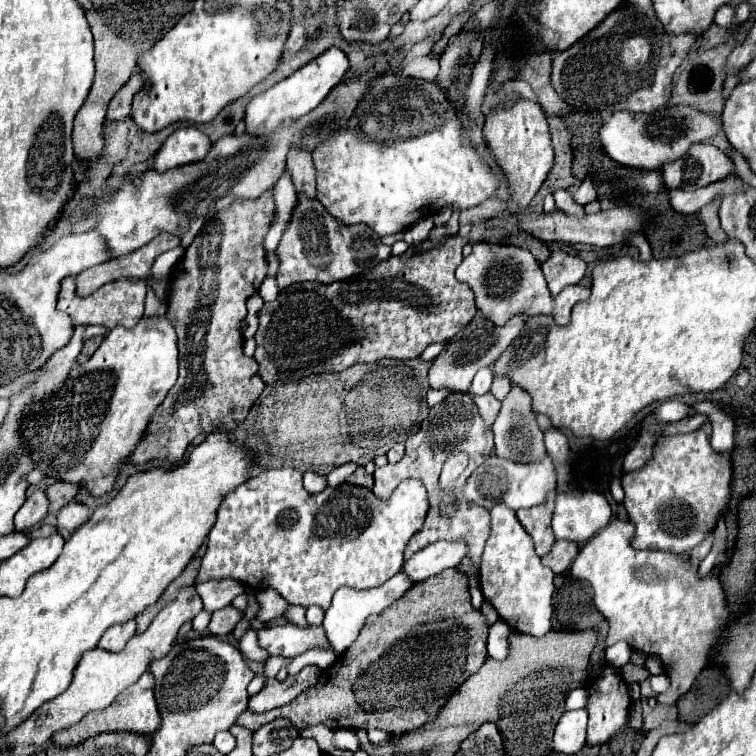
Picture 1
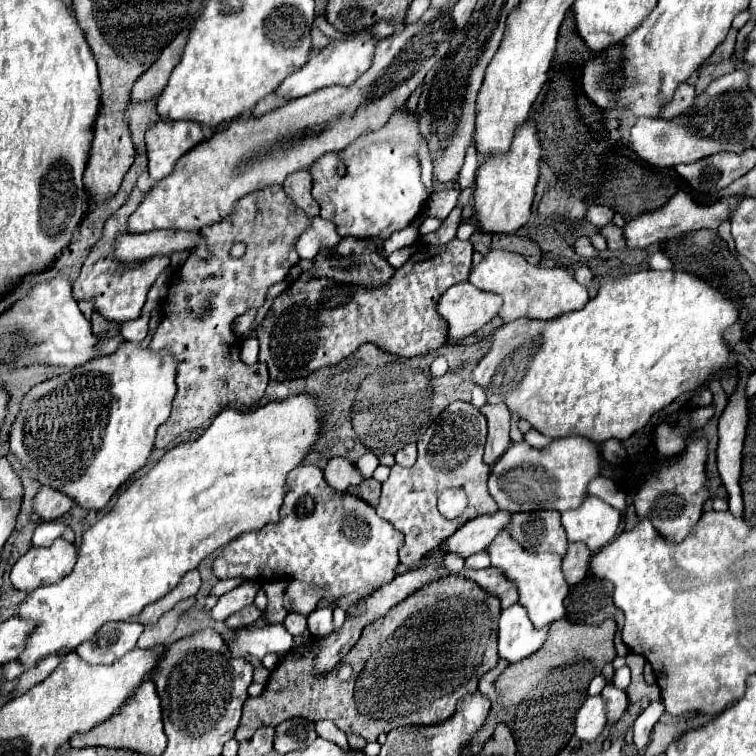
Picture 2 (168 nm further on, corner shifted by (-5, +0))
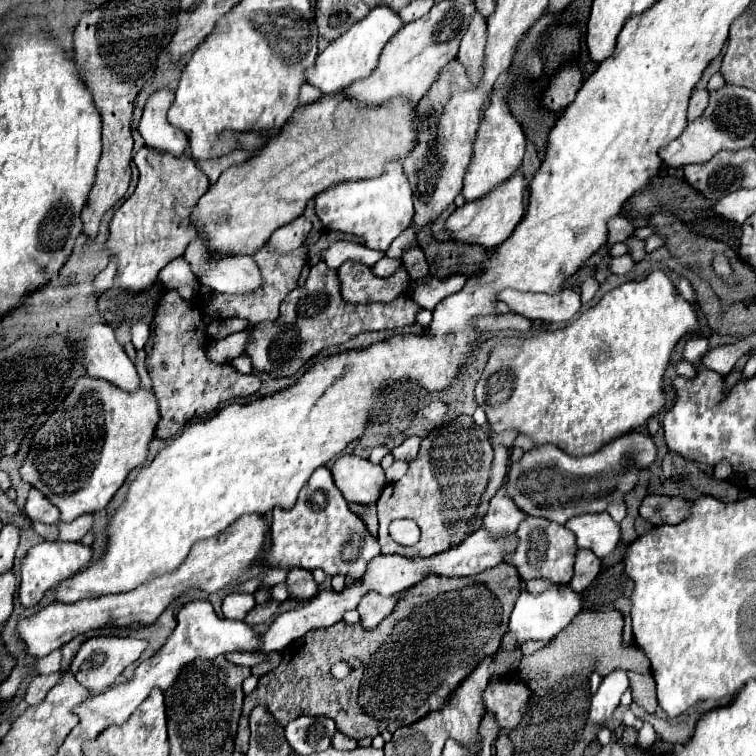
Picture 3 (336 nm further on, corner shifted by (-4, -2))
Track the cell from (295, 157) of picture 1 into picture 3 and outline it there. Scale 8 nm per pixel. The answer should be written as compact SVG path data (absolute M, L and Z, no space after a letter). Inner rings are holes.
M299 215L297 219L293 219L291 223L287 223L285 227L277 229L271 239L269 239L269 247L289 253L293 251L297 245L301 245L307 239L307 233L311 231L311 221L305 215Z

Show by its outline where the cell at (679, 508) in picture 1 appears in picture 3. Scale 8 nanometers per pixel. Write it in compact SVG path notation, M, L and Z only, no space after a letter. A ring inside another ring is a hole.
M649 495L643 499L639 507L639 515L653 525L677 525L687 519L691 513L691 501L685 497L669 497L669 495Z

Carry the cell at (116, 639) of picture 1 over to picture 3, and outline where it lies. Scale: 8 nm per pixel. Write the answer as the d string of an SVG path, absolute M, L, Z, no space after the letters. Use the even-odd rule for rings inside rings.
M111 635L91 637L81 645L81 649L77 651L69 669L75 673L75 677L81 685L93 689L95 693L103 693L115 683L115 679L121 675L121 671L127 665L131 665L133 661L139 659L139 655L145 647L147 645L141 639L135 639L135 637L111 637Z

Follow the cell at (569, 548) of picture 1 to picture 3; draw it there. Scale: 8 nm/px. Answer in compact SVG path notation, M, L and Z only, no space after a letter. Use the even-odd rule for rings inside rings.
M579 549L575 555L575 573L573 579L569 581L569 587L577 593L583 591L597 577L599 569L601 569L601 559L597 559L591 551Z

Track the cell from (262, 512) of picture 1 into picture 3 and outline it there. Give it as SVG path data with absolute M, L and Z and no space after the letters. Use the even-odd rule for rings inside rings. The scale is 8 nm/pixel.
M327 467L315 469L311 479L301 489L293 509L277 509L271 513L269 537L271 543L267 545L263 557L263 565L269 569L323 569L331 577L343 575L351 581L359 581L365 575L369 561L381 555L377 537L373 537L363 519L349 509L349 503L333 485Z

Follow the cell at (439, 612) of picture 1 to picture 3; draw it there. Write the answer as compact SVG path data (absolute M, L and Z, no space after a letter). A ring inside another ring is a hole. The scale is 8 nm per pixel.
M499 563L497 567L487 569L487 571L481 571L479 575L473 575L473 577L437 577L437 575L431 575L431 577L423 579L421 583L417 583L415 587L411 587L409 591L405 591L403 597L399 599L395 611L393 611L387 619L383 619L373 631L361 629L359 623L355 623L355 625L335 623L335 625L329 627L329 629L315 629L315 631L309 631L309 633L303 635L301 639L293 641L293 643L283 651L283 659L281 659L279 667L273 669L271 673L263 675L263 677L259 679L257 689L255 689L253 693L245 695L243 713L241 713L241 721L239 721L239 731L237 731L237 737L235 737L235 751L245 753L247 747L249 747L249 713L251 713L257 705L267 705L269 713L277 719L277 723L283 723L283 725L289 723L289 721L293 721L293 719L297 719L297 717L301 717L301 715L313 715L313 717L323 715L323 717L331 717L331 719L335 721L335 725L337 725L337 731L341 731L343 735L349 735L351 739L357 739L357 741L363 739L363 737L371 737L371 739L373 739L373 737L377 737L377 735L383 733L383 731L393 733L397 727L405 727L405 725L409 725L409 723L415 723L415 721L423 719L423 717L425 717L427 713L431 713L431 711L439 711L439 709L445 705L445 701L449 699L449 695L451 695L451 693L453 693L453 691L455 691L455 689L457 689L457 687L485 661L485 657L493 657L493 655L497 653L497 649L501 647L501 639L503 639L503 635L507 633L509 613L511 613L511 609L513 609L513 605L515 605L519 593L521 593L521 579L519 579L517 571L513 571L513 567L509 567L507 563ZM335 661L347 661L347 663L349 663L349 661L359 661L359 667L355 667L353 673L349 673L349 677L345 677L345 679L335 679L335 677L331 675L331 667L335 665ZM361 681L363 681L363 705L361 705L361 701L359 701L359 687L361 687Z

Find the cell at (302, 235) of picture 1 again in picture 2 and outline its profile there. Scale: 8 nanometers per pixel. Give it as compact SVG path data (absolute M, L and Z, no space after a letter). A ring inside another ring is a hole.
M346 237L340 241L340 245L334 251L326 251L320 253L314 261L314 275L316 277L330 277L334 281L342 281L342 283L352 283L352 285L360 285L366 289L376 289L388 283L388 279L394 275L394 267L378 253L376 245L372 241L364 241L364 239L354 239L354 237Z

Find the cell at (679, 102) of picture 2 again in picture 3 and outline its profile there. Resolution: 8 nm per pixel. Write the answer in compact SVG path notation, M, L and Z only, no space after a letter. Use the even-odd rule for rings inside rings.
M695 89L695 91L691 93L689 107L687 107L687 117L689 117L689 121L697 119L697 117L701 115L701 111L705 111L705 107L707 107L707 101L709 101L707 97L709 97L709 91Z

